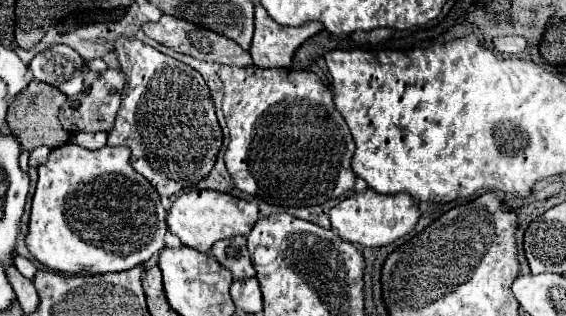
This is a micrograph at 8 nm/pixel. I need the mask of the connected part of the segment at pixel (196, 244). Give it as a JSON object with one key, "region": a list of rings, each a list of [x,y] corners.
{"region":[[[190,191],[190,193],[182,193],[170,207],[166,223],[168,229],[178,235],[182,239],[184,245],[196,249],[196,251],[210,251],[212,245],[220,239],[228,239],[228,237],[248,237],[248,233],[252,231],[254,223],[258,221],[258,205],[250,203],[250,201],[242,201],[236,199],[228,193],[220,193],[220,191]]]}

